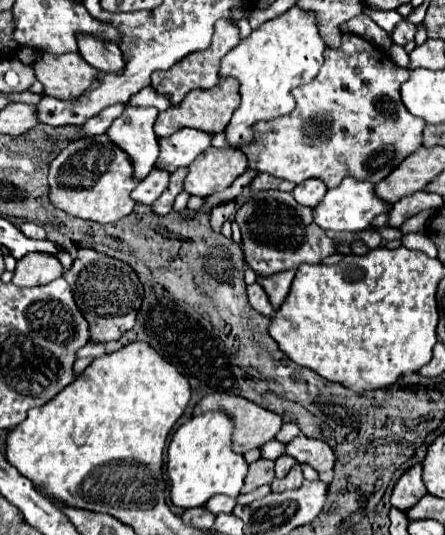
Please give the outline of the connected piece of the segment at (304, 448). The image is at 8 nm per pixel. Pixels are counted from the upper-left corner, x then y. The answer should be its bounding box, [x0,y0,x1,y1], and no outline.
[287,435,335,473]

